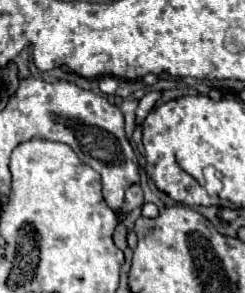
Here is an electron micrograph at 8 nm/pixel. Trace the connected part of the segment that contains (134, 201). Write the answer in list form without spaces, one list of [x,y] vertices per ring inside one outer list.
[[[132,184],[132,186],[126,190],[124,210],[126,210],[126,212],[132,212],[136,206],[142,206],[142,204],[144,204],[144,194],[142,194],[142,188],[140,188],[140,184]]]

